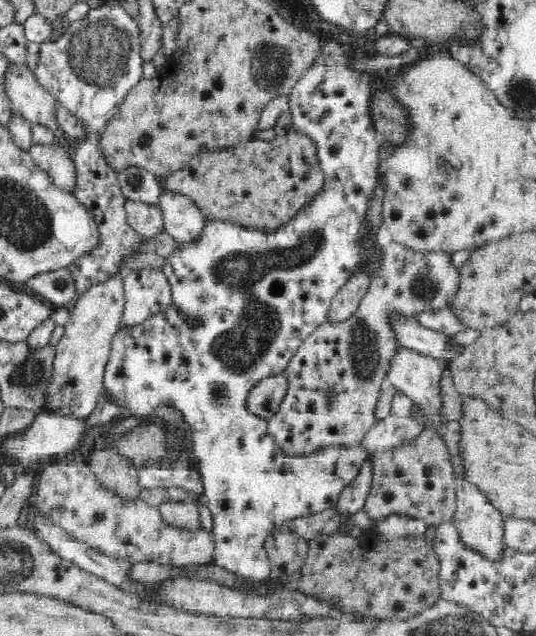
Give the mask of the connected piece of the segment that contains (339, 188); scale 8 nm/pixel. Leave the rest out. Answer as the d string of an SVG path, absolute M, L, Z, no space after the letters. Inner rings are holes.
M330 42L330 44L320 44L320 52L316 62L307 70L300 80L294 84L290 95L290 112L293 114L292 129L302 131L306 135L310 135L312 140L316 141L316 149L318 149L318 160L323 172L323 185L321 189L304 205L298 209L285 223L278 225L273 231L266 231L258 227L250 227L230 223L228 221L214 221L208 219L202 238L194 244L186 244L178 247L173 253L167 256L167 264L164 267L164 274L168 277L170 285L172 285L172 306L165 310L162 314L154 314L150 316L146 322L136 324L136 326L125 326L118 330L112 342L112 350L110 358L106 364L104 374L104 387L108 388L114 399L122 407L126 407L127 414L136 415L138 417L152 417L154 408L157 406L174 406L182 412L182 418L191 429L192 438L192 454L196 457L198 471L203 483L204 495L202 503L206 505L211 512L213 518L213 526L211 536L214 541L214 556L213 561L220 566L238 573L238 575L247 578L259 580L262 582L271 574L271 562L269 561L268 551L265 549L265 542L271 534L278 530L284 531L288 520L296 520L300 516L311 515L322 512L326 508L335 508L339 514L354 514L358 510L364 509L370 495L374 480L374 457L369 457L367 452L360 444L350 447L334 446L318 449L314 451L312 462L306 458L306 484L292 488L286 488L284 480L290 480L292 474L290 472L290 462L286 464L286 458L278 456L276 460L276 452L282 452L282 447L274 442L274 437L269 435L267 431L267 421L260 420L254 415L251 415L246 410L246 397L248 391L259 381L266 377L276 376L283 372L283 368L289 363L289 360L296 354L298 348L304 344L304 340L313 332L318 330L318 326L327 322L326 317L330 310L334 296L348 282L350 276L354 276L356 272L363 272L372 280L382 272L383 256L385 249L379 244L373 244L373 232L369 232L369 210L374 196L376 196L376 188L379 184L379 174L377 169L379 141L378 134L375 131L374 122L370 119L370 111L367 107L369 98L369 84L373 80L373 76L369 73L358 73L354 69L348 67L348 62L354 60L354 47L349 42ZM193 316L202 322L204 326L188 326L188 318Z

